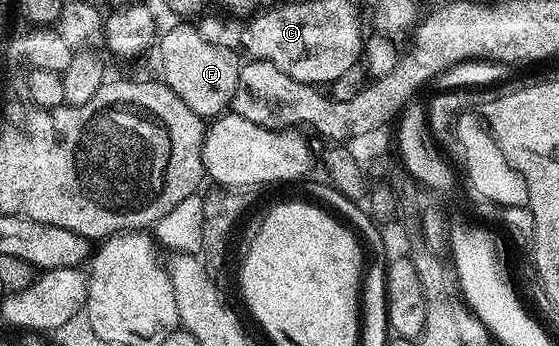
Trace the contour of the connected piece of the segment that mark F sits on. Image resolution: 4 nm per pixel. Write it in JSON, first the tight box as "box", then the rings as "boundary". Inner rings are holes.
{"box":[157,24,240,119],"boundary":[[[175,24],[157,41],[159,57],[163,60],[162,80],[182,99],[185,107],[201,118],[214,119],[228,112],[237,91],[240,54],[234,49],[213,46],[208,40],[201,39],[194,24]]]}

